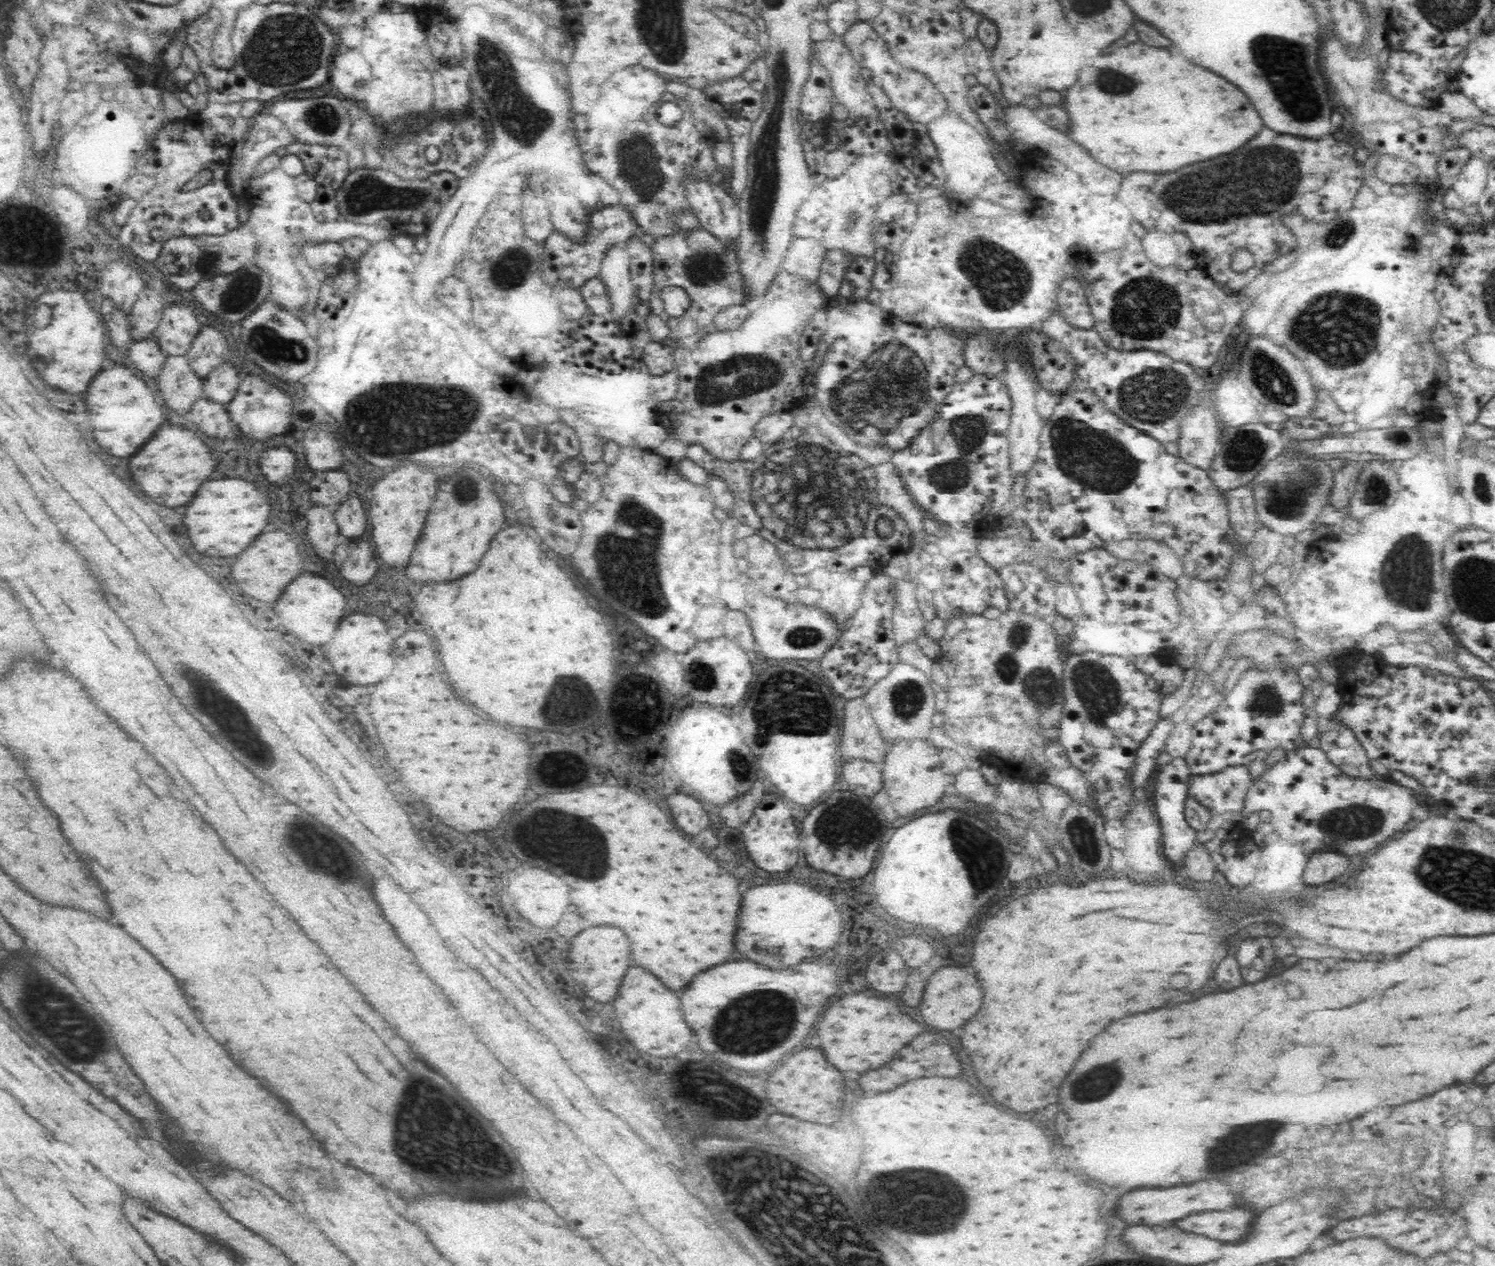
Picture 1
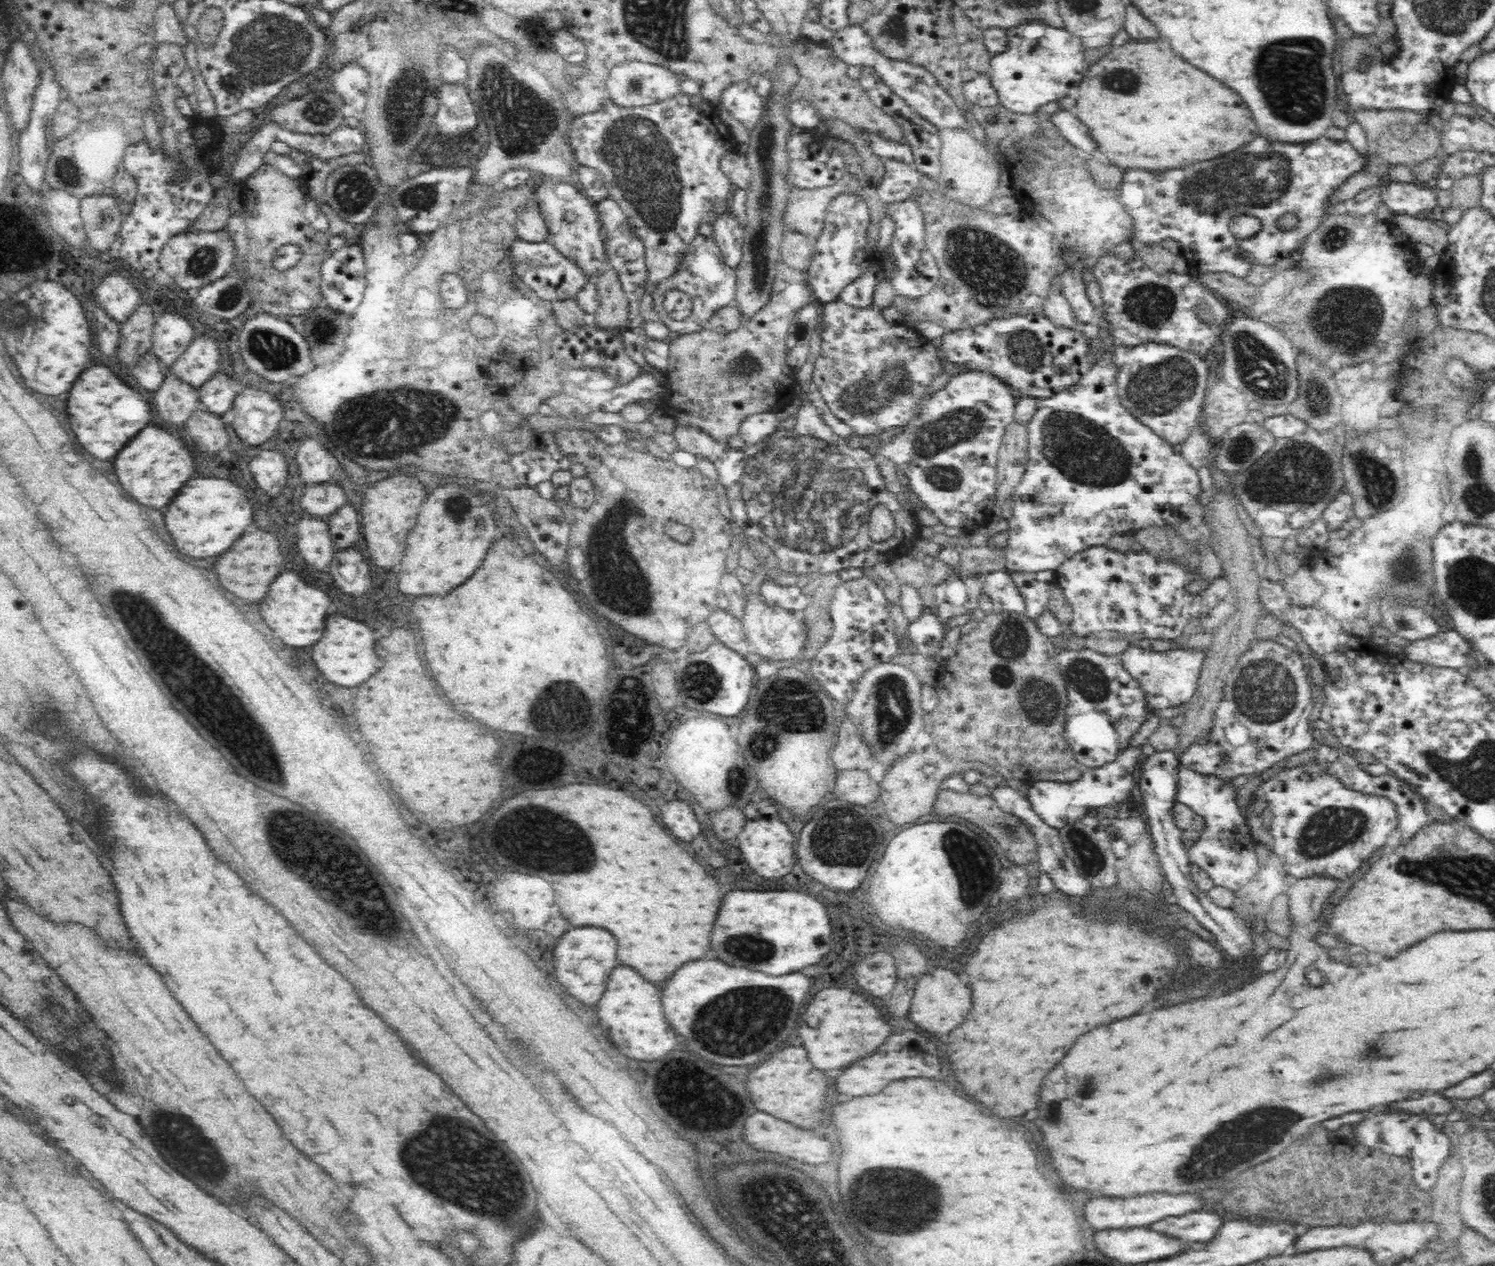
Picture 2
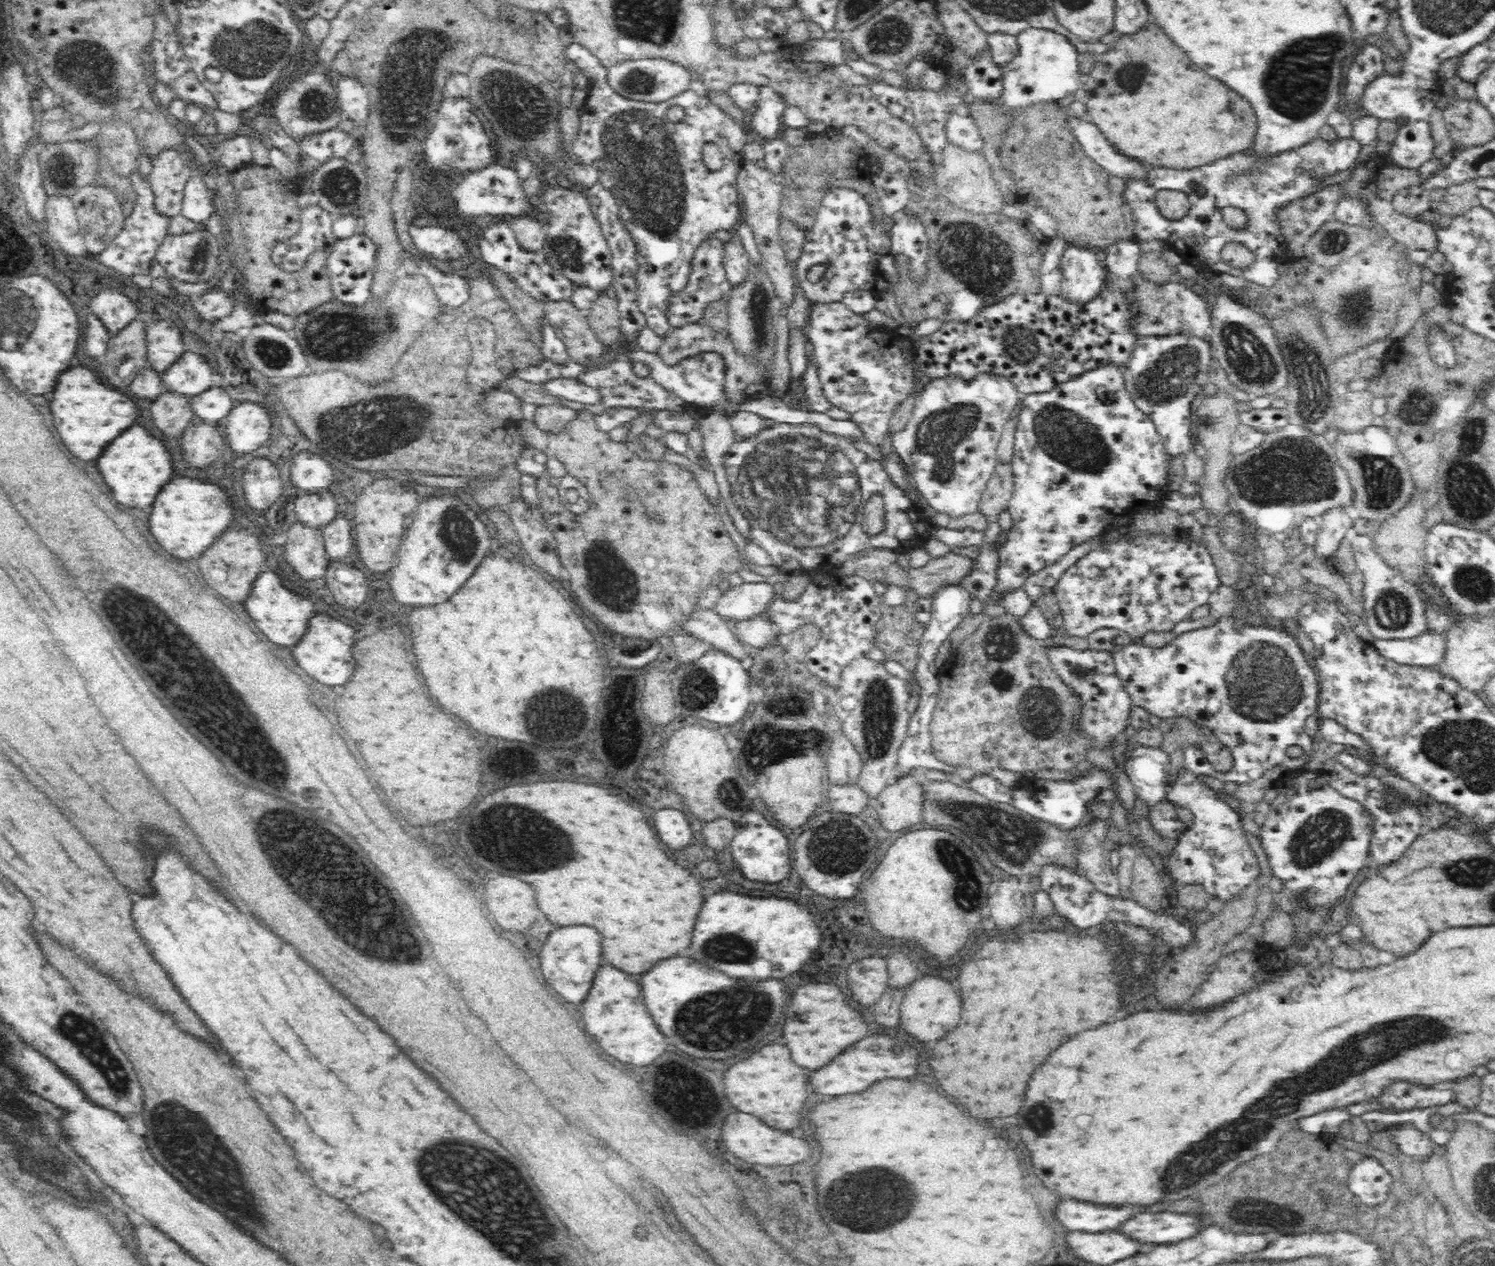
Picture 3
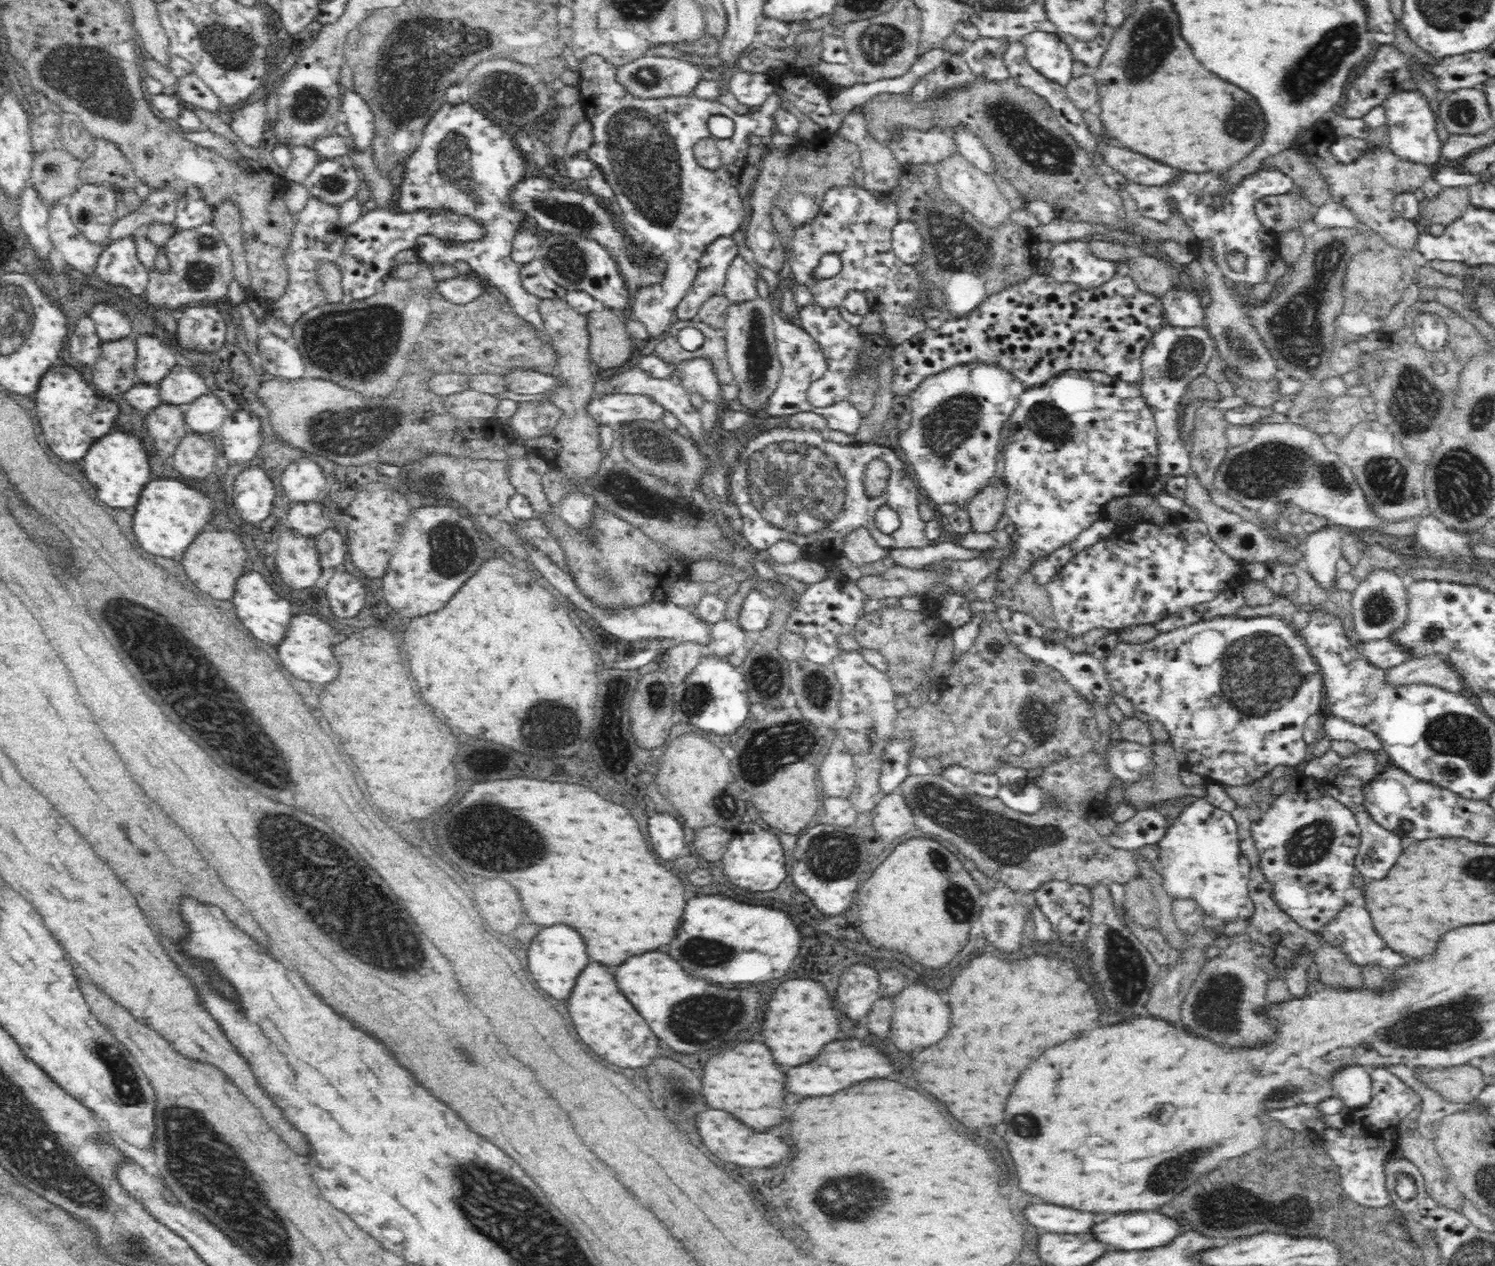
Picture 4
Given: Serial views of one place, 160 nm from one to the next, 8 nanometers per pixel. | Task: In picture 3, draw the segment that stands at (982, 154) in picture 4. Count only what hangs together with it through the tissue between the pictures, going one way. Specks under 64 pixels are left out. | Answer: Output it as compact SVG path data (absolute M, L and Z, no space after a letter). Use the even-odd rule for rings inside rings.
M961 107L954 108L949 112L945 132L948 141L960 145L964 150L980 152L983 146L982 138L976 136L978 130L975 120L968 117Z

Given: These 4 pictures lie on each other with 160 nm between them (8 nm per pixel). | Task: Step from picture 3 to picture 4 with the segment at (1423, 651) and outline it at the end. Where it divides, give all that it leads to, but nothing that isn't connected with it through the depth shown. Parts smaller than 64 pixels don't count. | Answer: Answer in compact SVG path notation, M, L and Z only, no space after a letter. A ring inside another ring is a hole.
M1393 638L1383 640L1370 640L1368 642L1357 643L1357 648L1368 657L1368 661L1377 668L1385 670L1395 668L1404 662L1408 662L1416 657L1415 652L1408 646L1395 642Z

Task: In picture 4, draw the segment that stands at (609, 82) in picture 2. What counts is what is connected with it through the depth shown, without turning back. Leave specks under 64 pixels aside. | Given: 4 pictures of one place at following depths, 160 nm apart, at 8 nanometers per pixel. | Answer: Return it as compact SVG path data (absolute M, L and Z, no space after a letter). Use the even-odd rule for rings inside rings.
M646 54L636 60L628 61L617 67L615 81L628 94L640 99L665 99L666 97L692 94L699 80L706 74L697 65L688 61L674 58Z

